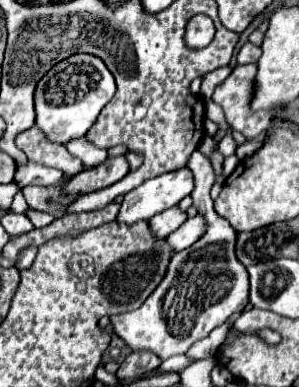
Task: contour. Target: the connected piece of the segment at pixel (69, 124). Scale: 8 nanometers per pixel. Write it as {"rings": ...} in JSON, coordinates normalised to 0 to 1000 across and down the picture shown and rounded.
{"rings":[[[254,137],[187,163],[120,220],[120,323],[161,364],[221,375],[227,364],[274,354],[301,333],[341,276],[375,256],[381,235],[388,214],[348,158],[301,137]]]}

